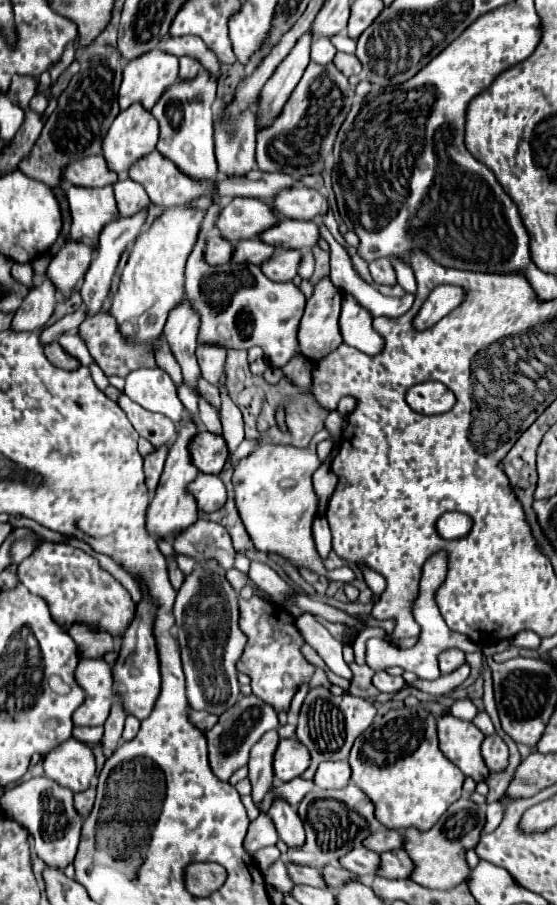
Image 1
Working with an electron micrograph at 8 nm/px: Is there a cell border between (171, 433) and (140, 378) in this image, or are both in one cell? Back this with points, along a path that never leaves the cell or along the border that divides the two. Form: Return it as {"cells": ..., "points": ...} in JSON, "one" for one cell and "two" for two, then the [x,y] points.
{"cells":"two","points":[[123,391],[135,403],[141,405],[143,409],[153,413],[160,413],[168,417],[168,420],[173,421],[175,424]]}

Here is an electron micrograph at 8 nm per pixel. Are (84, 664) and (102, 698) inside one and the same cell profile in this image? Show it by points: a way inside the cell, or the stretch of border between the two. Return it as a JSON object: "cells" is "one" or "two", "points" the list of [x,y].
{"cells":"one","points":[[86,681]]}

